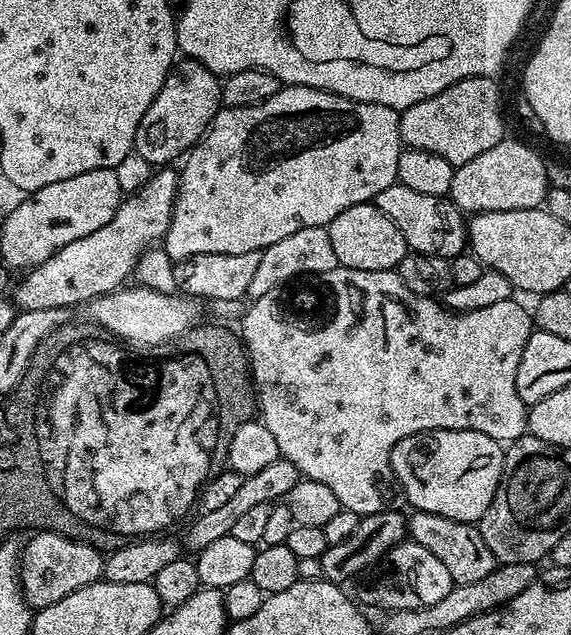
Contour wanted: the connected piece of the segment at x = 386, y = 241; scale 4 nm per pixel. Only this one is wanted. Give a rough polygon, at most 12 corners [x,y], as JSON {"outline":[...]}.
{"outline":[[373,202],[332,218],[339,265],[389,272],[408,251]]}

